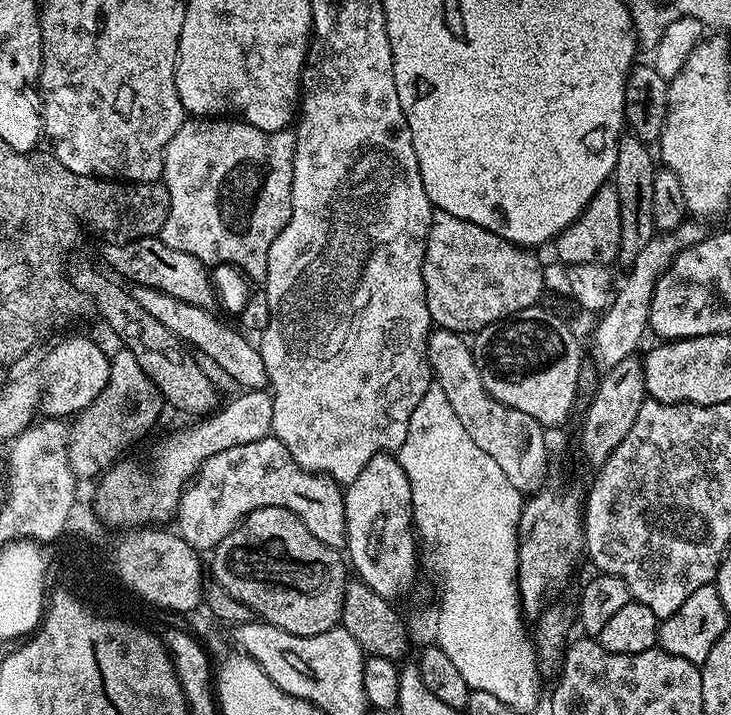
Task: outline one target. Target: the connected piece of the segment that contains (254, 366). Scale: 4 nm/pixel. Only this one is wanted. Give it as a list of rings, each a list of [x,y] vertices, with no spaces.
[[[136,286],[131,289],[131,293],[138,306],[142,306],[142,310],[147,310],[152,317],[158,318],[158,322],[162,322],[166,330],[175,334],[177,341],[183,342],[200,356],[214,358],[214,362],[218,362],[218,366],[222,366],[222,370],[226,370],[226,374],[230,374],[230,378],[234,378],[241,389],[264,390],[269,387],[266,362],[262,362],[260,349],[253,341],[252,344],[248,341],[251,339],[239,327],[227,328],[213,315],[213,311],[199,308],[190,302],[182,302],[178,298],[170,298],[170,294],[162,294],[162,290]]]

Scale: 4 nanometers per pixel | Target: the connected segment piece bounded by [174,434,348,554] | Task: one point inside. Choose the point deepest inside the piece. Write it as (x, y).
(230, 485)

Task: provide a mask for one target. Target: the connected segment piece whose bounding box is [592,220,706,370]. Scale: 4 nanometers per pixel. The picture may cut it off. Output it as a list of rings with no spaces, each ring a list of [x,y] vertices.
[[[685,220],[675,228],[674,231],[657,233],[652,237],[648,246],[638,254],[637,258],[627,269],[628,276],[622,286],[617,287],[613,295],[611,305],[599,317],[599,324],[594,332],[592,352],[593,363],[602,370],[613,368],[628,356],[633,355],[637,350],[644,334],[648,332],[648,320],[650,302],[653,298],[654,286],[660,276],[663,276],[666,269],[672,266],[673,261],[682,249],[696,245],[704,240],[706,229],[703,223],[696,220]]]

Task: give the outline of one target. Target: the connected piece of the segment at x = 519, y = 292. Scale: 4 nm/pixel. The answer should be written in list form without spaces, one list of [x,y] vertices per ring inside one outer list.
[[[439,210],[433,211],[428,248],[424,252],[426,306],[432,315],[433,325],[451,332],[475,334],[494,322],[537,307],[541,303],[540,295],[545,295],[546,289],[543,280],[545,265],[536,255],[535,251],[498,238],[498,234],[490,234],[490,230],[482,230],[482,226],[474,226],[474,222],[454,218]]]

